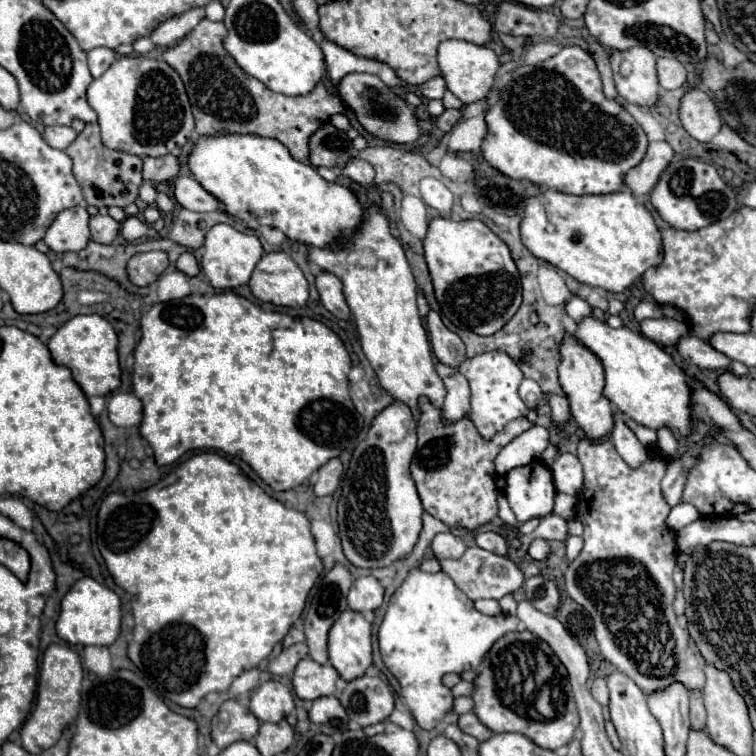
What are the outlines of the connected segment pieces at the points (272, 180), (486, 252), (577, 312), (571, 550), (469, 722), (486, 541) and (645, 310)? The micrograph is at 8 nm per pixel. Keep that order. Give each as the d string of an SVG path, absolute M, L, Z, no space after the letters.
M258 135L200 137L188 157L188 165L194 179L218 201L222 201L228 215L242 219L252 229L256 229L258 225L276 227L288 239L300 241L304 245L336 247L336 243L340 243L340 239L344 239L344 235L348 235L348 231L352 231L352 227L360 223L360 215L364 215L358 197L348 187L324 181L314 167L296 161L276 139L266 139Z
M432 219L424 251L440 309L458 329L494 335L520 309L522 283L510 249L480 219Z
M574 297L570 303L566 303L566 313L576 321L580 323L580 319L584 319L584 315L592 315L592 307L580 299L580 297Z
M570 535L568 541L566 541L566 559L568 559L568 563L572 563L572 559L576 559L580 551L582 551L582 537Z
M476 713L460 715L458 727L460 727L462 731L466 731L468 735L476 737L478 741L484 741L484 739L490 739L490 737L492 737L492 731L490 731L488 727L484 727L484 725L480 723L480 719L476 719Z
M486 531L486 533L478 533L476 535L476 543L478 547L492 551L496 555L506 555L508 553L508 539L504 535L498 535L496 531Z
M642 301L636 307L636 319L650 319L650 317L662 317L662 311L654 301Z

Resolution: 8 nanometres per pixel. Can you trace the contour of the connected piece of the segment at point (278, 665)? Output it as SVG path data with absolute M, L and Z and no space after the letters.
M296 643L290 649L284 649L278 657L268 661L268 671L272 675L292 675L298 661L302 661L308 655L306 643Z

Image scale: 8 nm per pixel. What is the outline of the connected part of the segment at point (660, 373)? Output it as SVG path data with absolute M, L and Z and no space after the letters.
M596 317L584 319L574 335L602 361L606 373L604 395L628 419L648 429L676 429L680 439L686 439L694 433L692 387L688 383L688 377L680 365L654 341L626 327L612 329Z

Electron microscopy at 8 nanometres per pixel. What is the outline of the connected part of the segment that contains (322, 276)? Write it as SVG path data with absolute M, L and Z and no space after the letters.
M320 271L316 275L316 289L320 293L320 301L322 305L334 313L336 317L342 317L342 319L348 319L350 317L350 307L344 299L344 293L342 293L342 283L336 275L328 273L328 271Z

